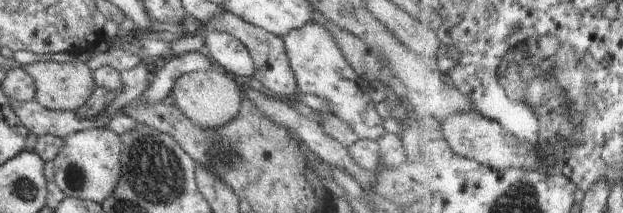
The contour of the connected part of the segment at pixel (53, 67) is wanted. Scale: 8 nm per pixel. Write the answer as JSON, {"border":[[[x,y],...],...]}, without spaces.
{"border":[[[72,58],[69,62],[39,61],[22,67],[34,80],[35,100],[52,111],[76,111],[80,109],[96,89],[92,70],[83,61]]]}

